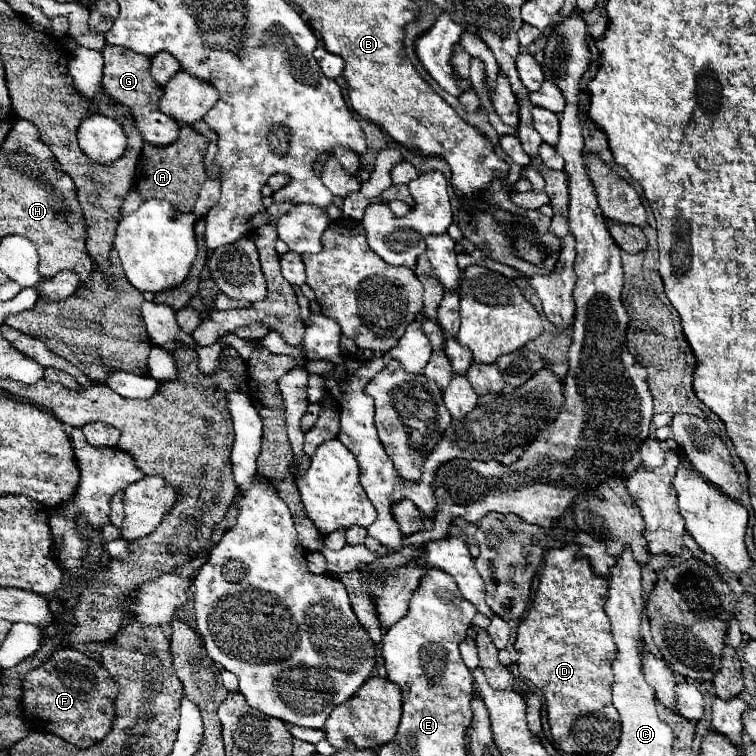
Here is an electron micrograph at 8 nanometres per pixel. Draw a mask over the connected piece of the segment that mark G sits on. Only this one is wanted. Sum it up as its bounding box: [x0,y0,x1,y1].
[102,45,180,147]

